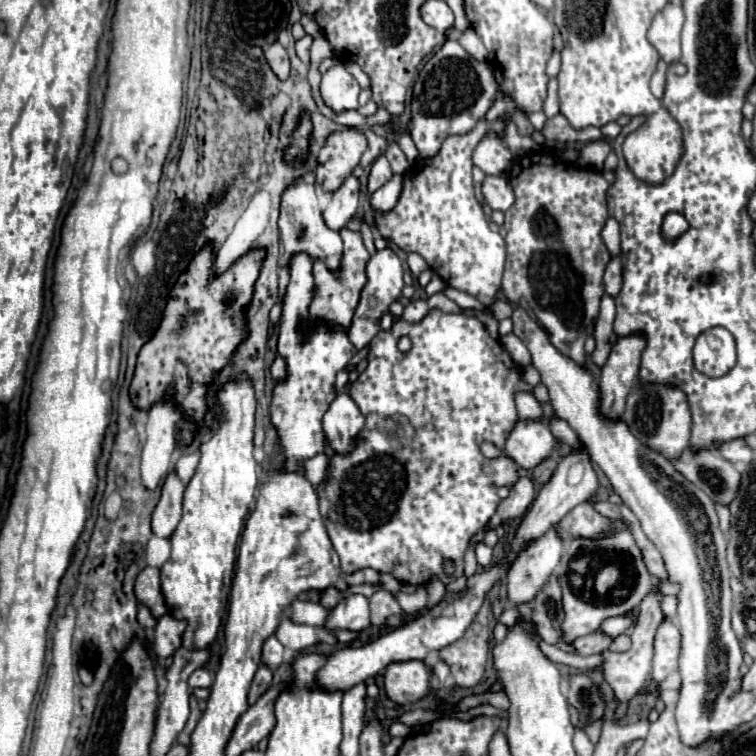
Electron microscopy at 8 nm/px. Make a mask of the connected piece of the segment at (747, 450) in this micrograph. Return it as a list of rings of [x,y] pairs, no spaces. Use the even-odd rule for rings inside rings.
[[[742,438],[726,442],[726,444],[718,444],[716,450],[720,450],[722,456],[730,462],[750,462],[752,460],[752,448]]]

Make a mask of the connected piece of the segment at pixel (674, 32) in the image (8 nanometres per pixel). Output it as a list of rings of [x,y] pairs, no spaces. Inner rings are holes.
[[[670,2],[662,12],[656,14],[648,30],[650,44],[658,50],[664,62],[674,62],[680,58],[680,30],[684,24],[684,12],[680,4]]]

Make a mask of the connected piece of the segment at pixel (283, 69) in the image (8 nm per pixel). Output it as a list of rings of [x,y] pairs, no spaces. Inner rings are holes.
[[[274,42],[268,50],[266,50],[266,60],[270,64],[270,68],[274,70],[274,74],[280,78],[280,80],[286,80],[288,74],[290,74],[290,60],[288,60],[288,54],[286,50]]]

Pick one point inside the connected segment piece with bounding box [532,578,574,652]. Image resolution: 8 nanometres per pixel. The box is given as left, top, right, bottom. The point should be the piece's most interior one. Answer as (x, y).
(547, 612)

